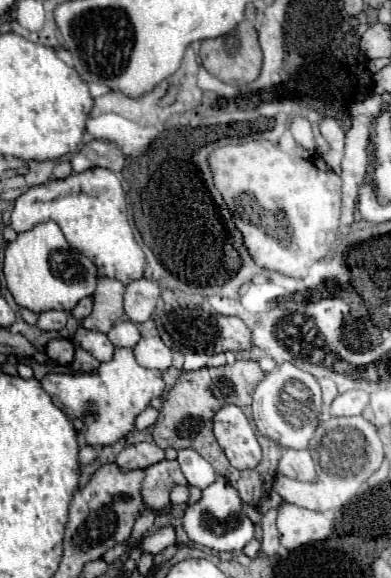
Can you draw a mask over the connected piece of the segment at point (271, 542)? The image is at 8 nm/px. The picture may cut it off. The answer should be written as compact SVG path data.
M269 509L263 515L261 527L263 527L263 539L261 539L261 553L265 557L273 557L279 551L279 535L277 535L277 527L275 527L275 519L277 519L277 509Z

